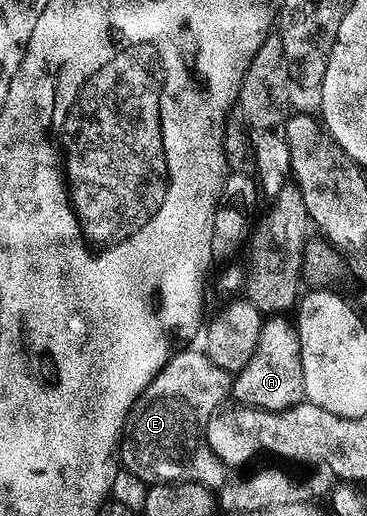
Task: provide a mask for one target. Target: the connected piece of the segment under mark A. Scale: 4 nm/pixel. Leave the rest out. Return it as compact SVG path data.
M272 314L261 323L258 346L250 362L235 373L230 384L230 396L236 399L233 401L237 405L272 412L284 411L304 400L300 343L296 337L295 323L287 315Z

